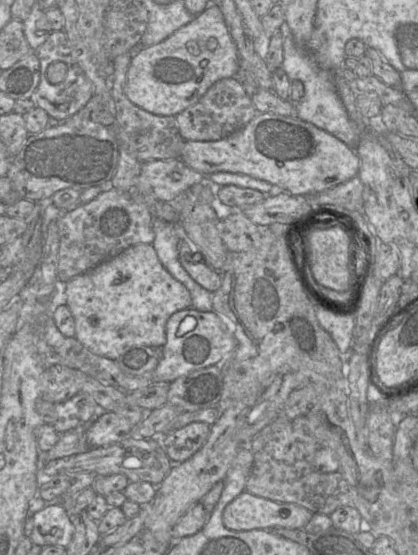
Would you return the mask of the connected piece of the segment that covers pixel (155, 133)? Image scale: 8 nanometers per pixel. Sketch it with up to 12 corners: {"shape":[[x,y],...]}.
{"shape":[[129,52],[113,60],[113,133],[141,162],[179,158],[173,115],[155,115],[125,94]]}

